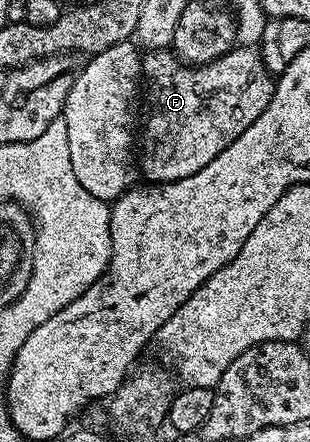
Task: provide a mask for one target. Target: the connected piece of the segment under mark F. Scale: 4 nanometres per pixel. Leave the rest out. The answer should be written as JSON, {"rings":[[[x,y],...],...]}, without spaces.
{"rings":[[[233,47],[228,53],[222,55],[206,65],[190,67],[172,51],[155,49],[146,52],[141,57],[141,75],[143,89],[149,92],[149,114],[144,114],[145,130],[139,133],[139,173],[146,182],[164,183],[187,179],[187,175],[195,175],[195,171],[203,171],[211,159],[215,159],[263,111],[267,111],[267,103],[273,98],[274,78],[265,70],[265,64],[260,52],[253,47]]]}

